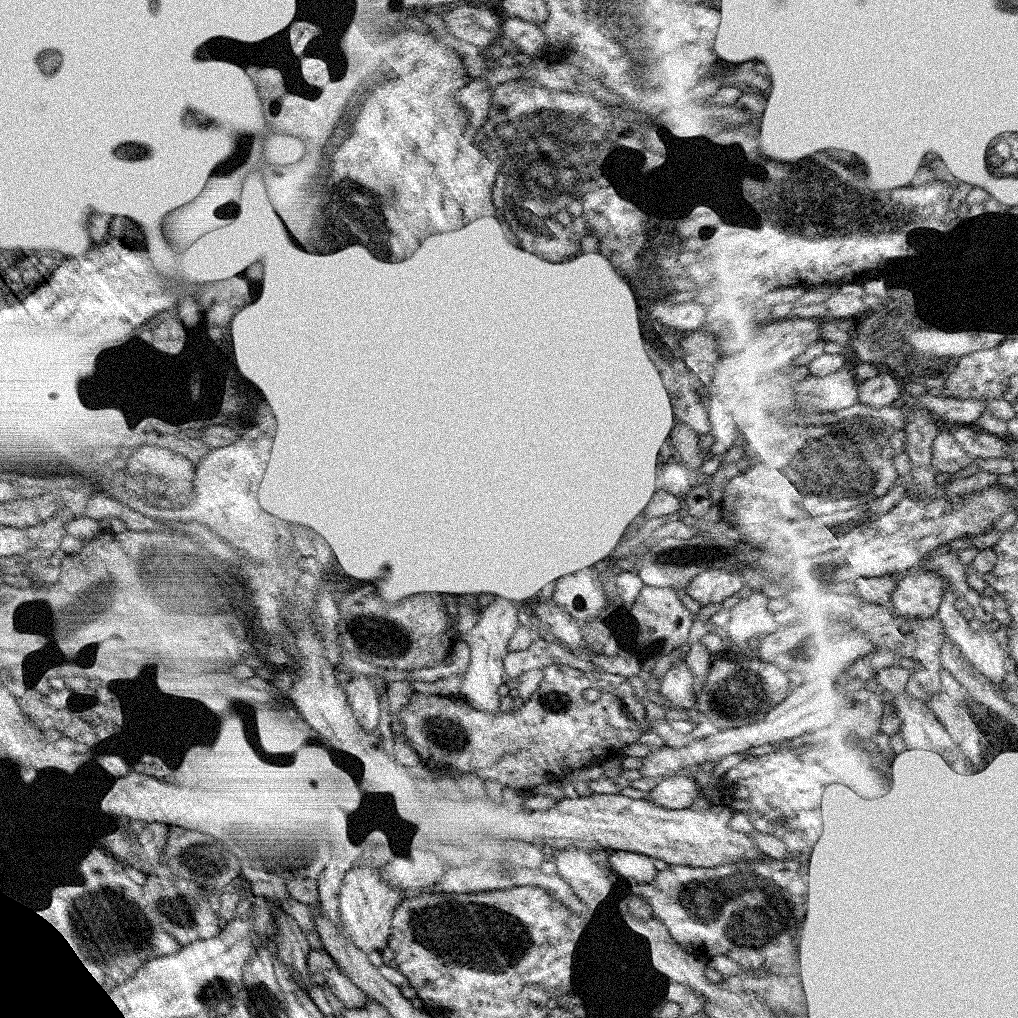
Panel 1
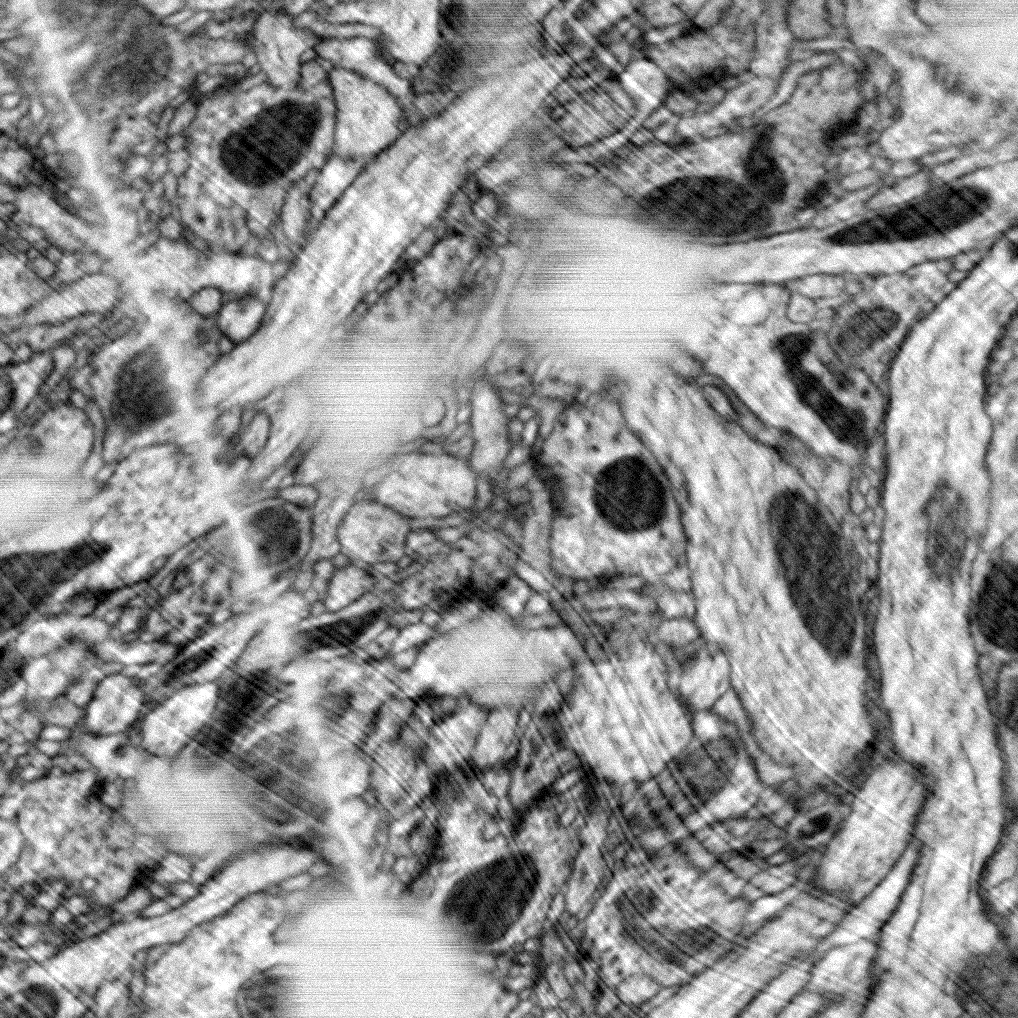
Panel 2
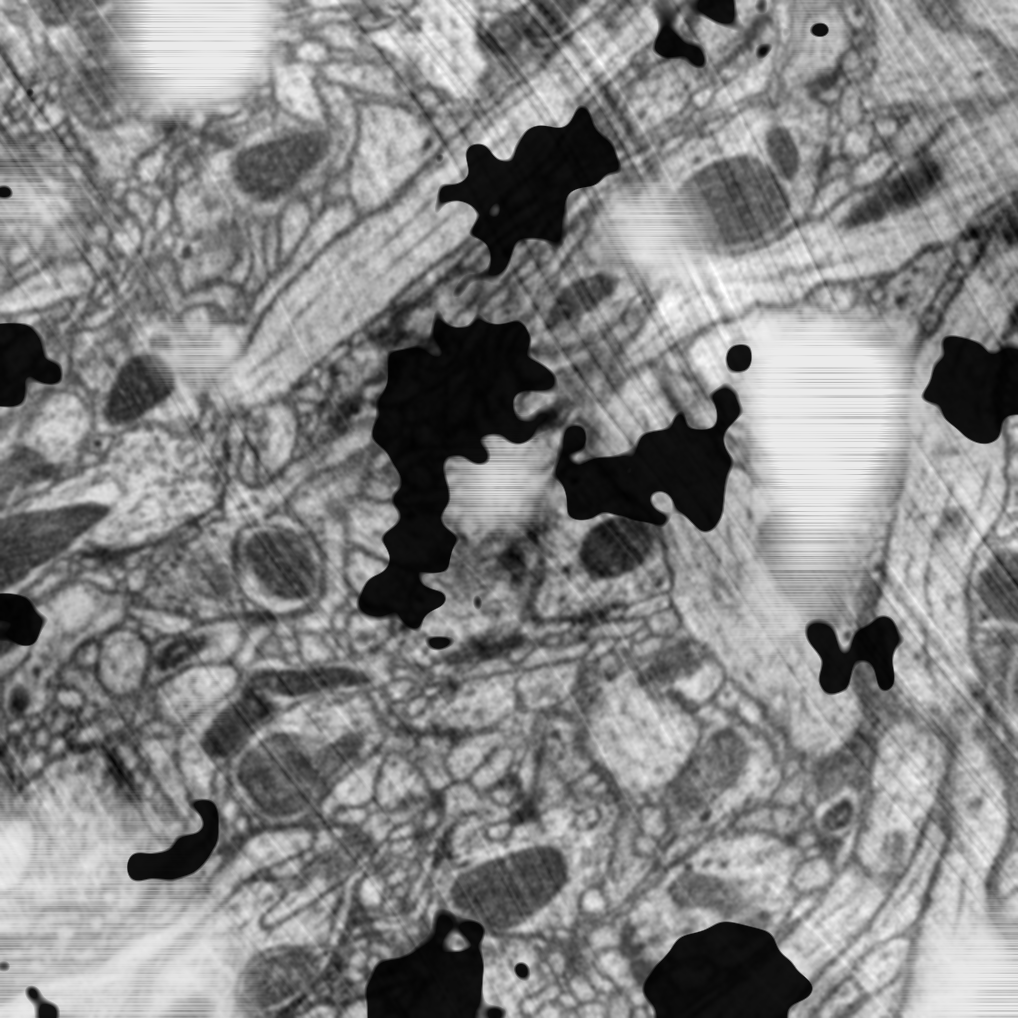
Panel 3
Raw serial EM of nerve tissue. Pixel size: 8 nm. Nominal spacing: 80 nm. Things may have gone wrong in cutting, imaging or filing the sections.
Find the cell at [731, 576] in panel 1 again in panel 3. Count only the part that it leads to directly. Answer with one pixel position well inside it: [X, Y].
[369, 628]

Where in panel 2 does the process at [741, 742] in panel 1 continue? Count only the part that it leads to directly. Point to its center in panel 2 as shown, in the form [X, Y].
[291, 408]

